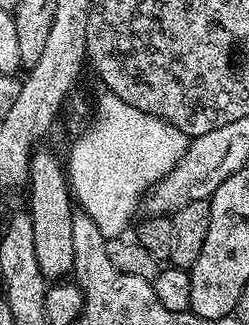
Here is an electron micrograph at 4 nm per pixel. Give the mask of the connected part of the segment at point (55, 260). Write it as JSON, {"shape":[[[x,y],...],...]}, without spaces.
{"shape":[[[33,149],[30,160],[26,213],[30,216],[30,228],[34,228],[34,256],[38,256],[38,268],[42,268],[42,276],[49,280],[64,280],[72,274],[74,264],[74,199],[65,163],[56,159],[54,151],[40,149]]]}

